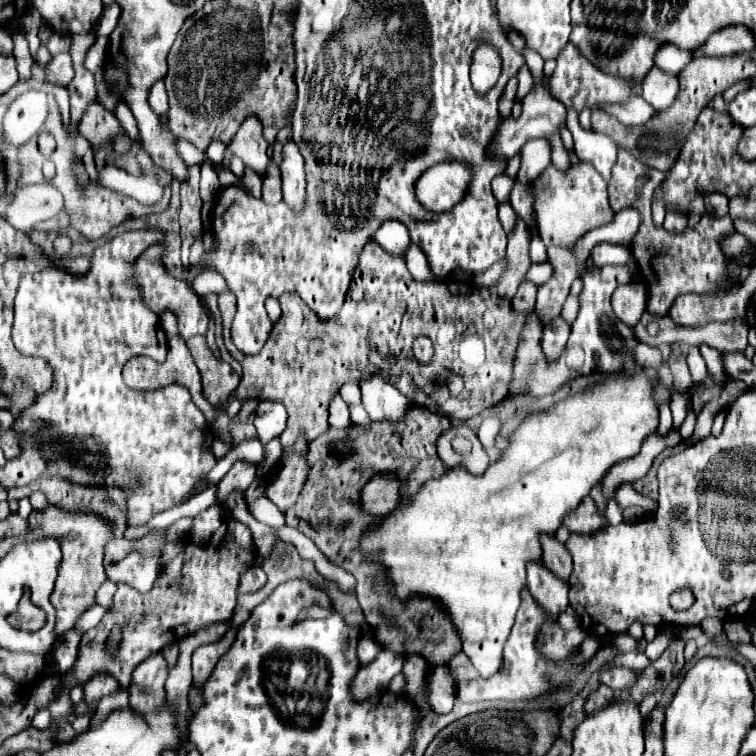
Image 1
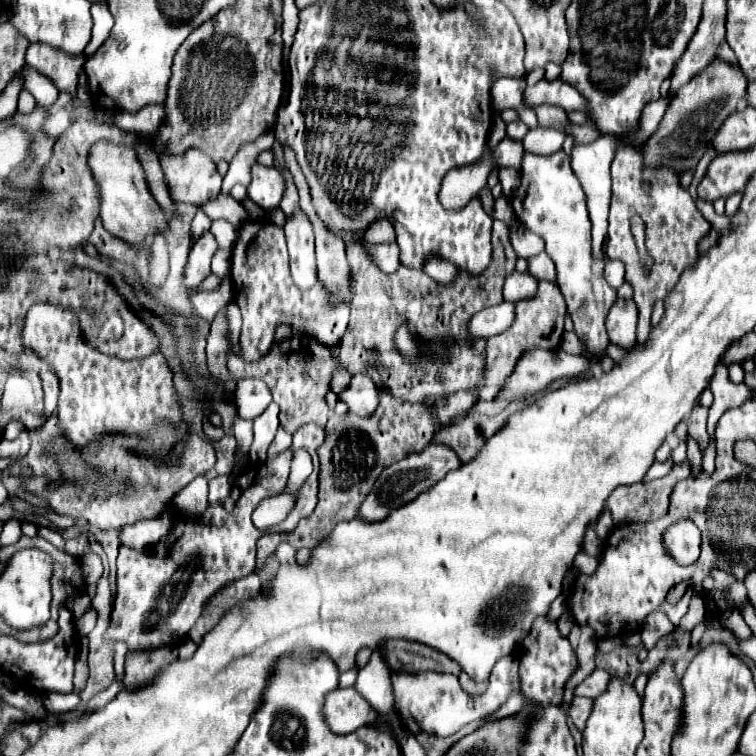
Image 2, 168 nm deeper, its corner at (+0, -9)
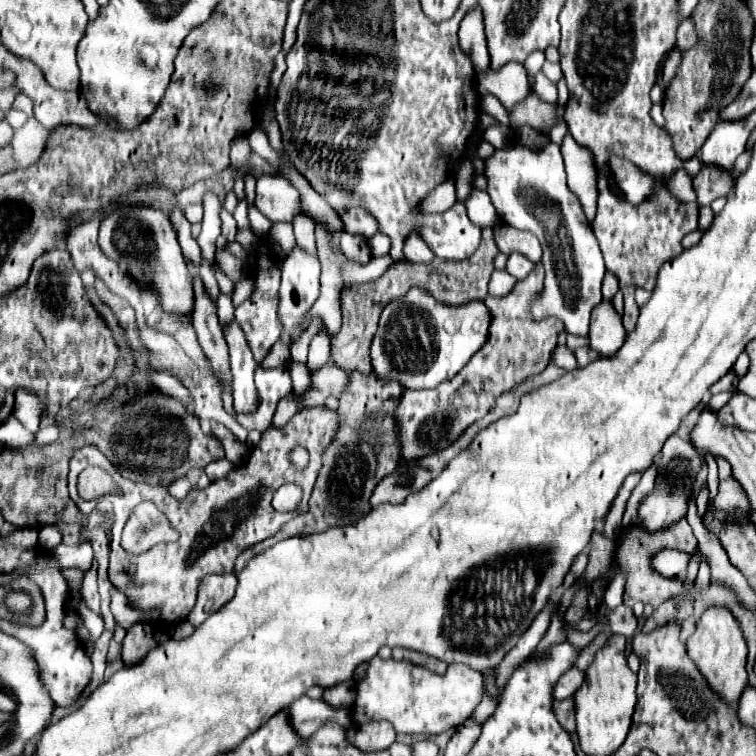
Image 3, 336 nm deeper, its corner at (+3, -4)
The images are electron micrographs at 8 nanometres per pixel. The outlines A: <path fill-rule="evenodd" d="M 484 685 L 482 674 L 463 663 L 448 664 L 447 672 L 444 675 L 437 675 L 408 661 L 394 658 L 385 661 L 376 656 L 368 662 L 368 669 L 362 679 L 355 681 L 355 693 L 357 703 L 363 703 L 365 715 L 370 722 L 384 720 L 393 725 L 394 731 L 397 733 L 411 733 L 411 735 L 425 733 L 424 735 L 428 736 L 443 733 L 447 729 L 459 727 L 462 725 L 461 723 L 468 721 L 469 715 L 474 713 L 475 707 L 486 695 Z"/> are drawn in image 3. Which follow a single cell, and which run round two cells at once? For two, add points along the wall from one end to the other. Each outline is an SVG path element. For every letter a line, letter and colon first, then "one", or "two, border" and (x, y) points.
A: one

